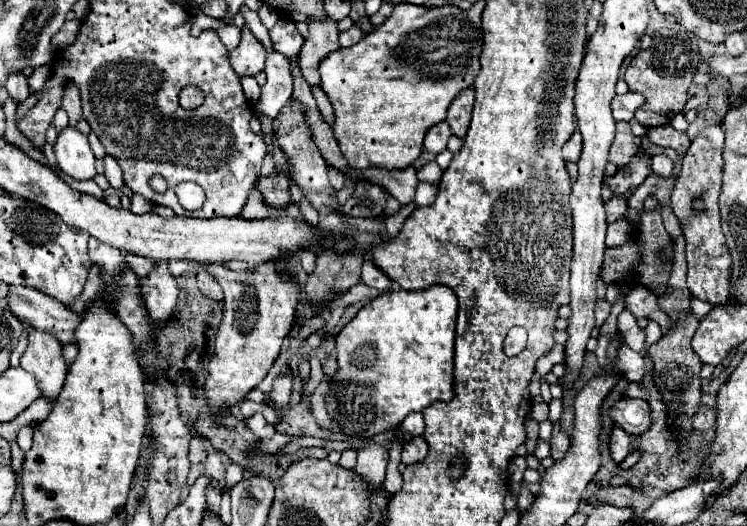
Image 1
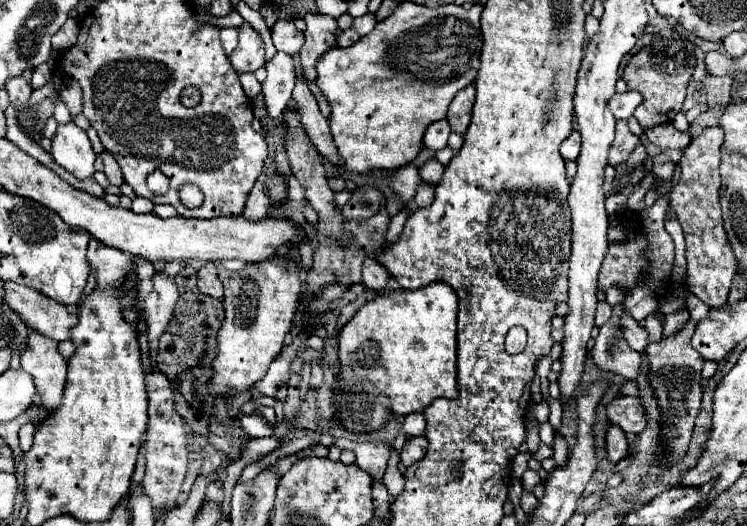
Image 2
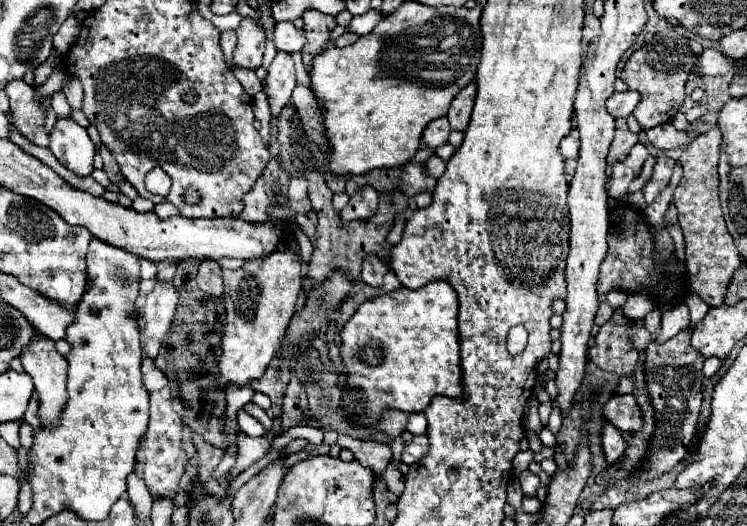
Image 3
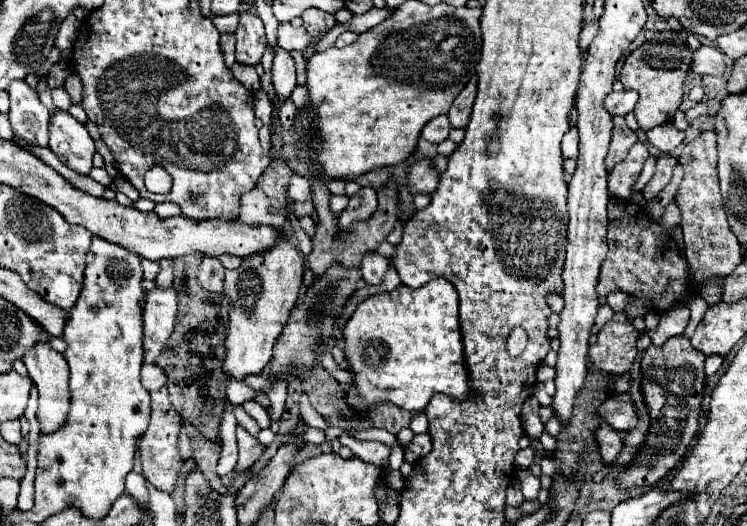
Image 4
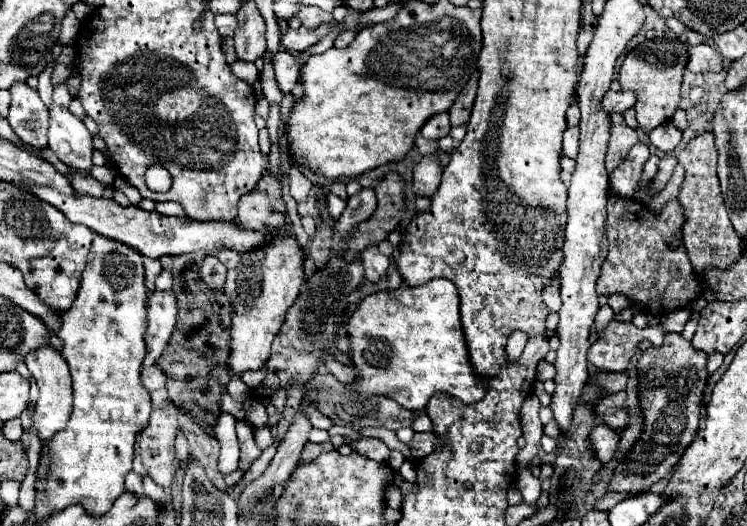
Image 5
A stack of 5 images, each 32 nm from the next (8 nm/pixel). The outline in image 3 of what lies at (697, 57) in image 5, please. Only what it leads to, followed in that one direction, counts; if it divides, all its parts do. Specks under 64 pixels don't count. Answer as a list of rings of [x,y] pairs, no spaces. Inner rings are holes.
[[[704,48],[698,56],[698,72],[700,74],[726,74],[726,58],[722,52],[714,48]]]

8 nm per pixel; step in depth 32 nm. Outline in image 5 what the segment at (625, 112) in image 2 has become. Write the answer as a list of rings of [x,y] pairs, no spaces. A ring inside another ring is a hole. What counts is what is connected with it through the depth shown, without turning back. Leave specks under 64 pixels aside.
[[[608,90],[604,94],[604,100],[600,106],[604,108],[604,112],[612,114],[612,112],[624,112],[624,110],[632,108],[634,102],[636,102],[634,92],[612,92],[612,90]]]

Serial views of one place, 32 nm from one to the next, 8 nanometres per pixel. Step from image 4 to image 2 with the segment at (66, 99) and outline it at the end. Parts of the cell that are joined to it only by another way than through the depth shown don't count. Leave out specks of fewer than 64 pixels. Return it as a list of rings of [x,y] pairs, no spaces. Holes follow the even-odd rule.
[[[58,96],[58,98],[54,100],[54,118],[56,118],[56,122],[58,122],[58,124],[62,124],[62,122],[68,122],[68,120],[70,120],[70,110],[68,110],[68,106],[64,104],[62,96]]]

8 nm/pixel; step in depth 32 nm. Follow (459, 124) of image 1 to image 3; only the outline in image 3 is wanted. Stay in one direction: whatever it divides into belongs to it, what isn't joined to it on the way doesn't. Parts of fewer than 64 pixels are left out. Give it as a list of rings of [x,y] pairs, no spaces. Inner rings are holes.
[[[472,80],[466,88],[460,90],[460,94],[454,98],[454,102],[450,106],[448,120],[450,120],[452,130],[466,130],[466,126],[470,122],[474,98],[476,98],[476,82]]]

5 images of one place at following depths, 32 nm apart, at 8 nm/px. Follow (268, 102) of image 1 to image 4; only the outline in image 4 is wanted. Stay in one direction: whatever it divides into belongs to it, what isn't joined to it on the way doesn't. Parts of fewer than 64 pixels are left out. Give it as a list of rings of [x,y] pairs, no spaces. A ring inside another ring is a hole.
[[[276,50],[274,56],[274,66],[272,66],[272,82],[276,88],[276,94],[280,98],[280,102],[284,98],[288,98],[296,86],[296,66],[294,66],[294,58],[284,52],[284,50]]]

